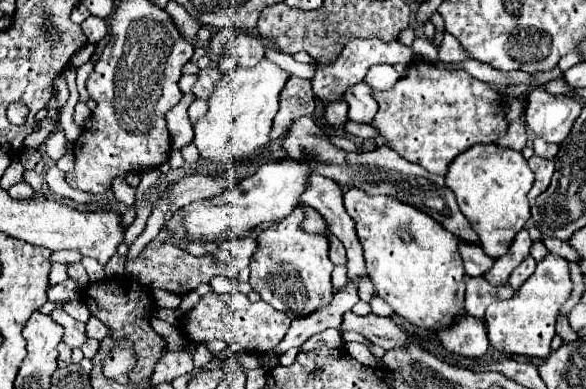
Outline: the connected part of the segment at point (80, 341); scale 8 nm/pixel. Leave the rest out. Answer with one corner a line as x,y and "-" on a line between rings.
56,308
52,314
50,314
56,322
62,322
64,326
64,336
62,336
62,342
66,342
70,348
82,348
86,342
88,342
88,336
86,336
86,324
70,318
66,312
62,312
62,308

